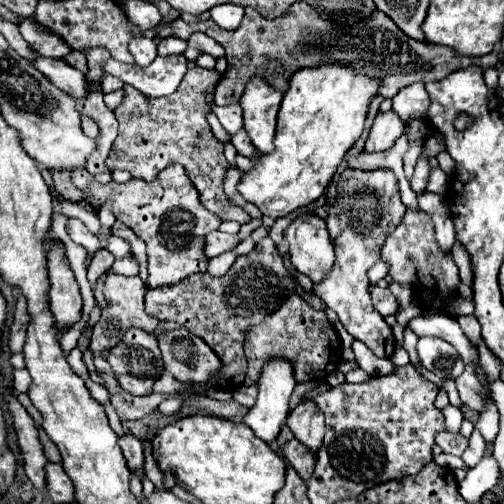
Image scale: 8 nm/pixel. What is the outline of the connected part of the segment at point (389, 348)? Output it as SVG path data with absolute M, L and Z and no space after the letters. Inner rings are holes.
M380 172L342 174L338 182L338 200L336 204L328 204L330 216L326 218L328 232L336 248L336 262L326 280L314 284L314 294L320 296L326 306L338 314L350 336L362 340L378 358L390 358L396 348L396 342L392 336L392 328L384 322L380 312L376 312L370 302L366 272L372 264L380 260L380 248L392 228L400 224L400 216L404 216L404 206L400 202L396 178L382 174L378 176L380 180L372 180L376 178L374 174ZM358 174L362 174L362 178Z

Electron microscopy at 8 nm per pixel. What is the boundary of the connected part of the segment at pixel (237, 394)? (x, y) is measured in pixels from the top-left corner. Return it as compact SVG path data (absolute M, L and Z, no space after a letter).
M242 386L242 388L238 388L238 390L232 392L232 398L250 408L250 406L254 406L254 402L256 402L256 394L258 394L258 388L256 388L256 386L248 386L248 388Z

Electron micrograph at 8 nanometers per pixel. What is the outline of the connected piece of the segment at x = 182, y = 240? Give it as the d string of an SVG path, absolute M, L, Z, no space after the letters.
M172 164L164 168L154 182L146 180L128 180L126 184L90 184L88 194L80 192L68 172L52 172L56 190L70 202L80 202L82 198L96 198L100 204L104 204L108 198L114 200L112 212L114 216L124 222L138 238L146 242L148 252L148 288L160 288L168 284L178 284L182 278L204 272L208 268L208 258L204 256L204 236L208 232L218 230L220 218L212 212L208 212L198 198L198 192L190 178L186 176L186 170L180 164Z

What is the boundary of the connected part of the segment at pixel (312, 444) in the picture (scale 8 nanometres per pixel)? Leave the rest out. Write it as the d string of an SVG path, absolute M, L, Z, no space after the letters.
M302 398L300 404L290 412L286 424L304 446L318 452L324 438L324 414L312 400Z

